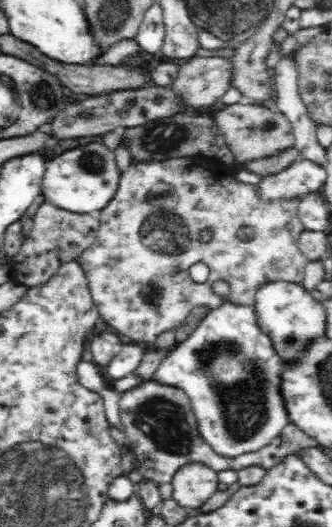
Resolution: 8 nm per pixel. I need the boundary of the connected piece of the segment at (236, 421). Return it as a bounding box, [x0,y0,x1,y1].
[112,301,290,459]

